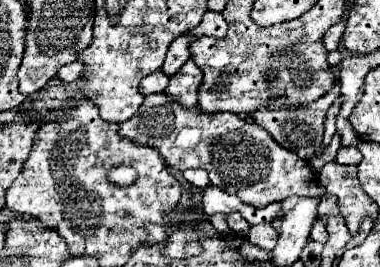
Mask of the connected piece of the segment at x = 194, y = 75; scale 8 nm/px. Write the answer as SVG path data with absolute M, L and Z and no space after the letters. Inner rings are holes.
M188 60L184 68L180 68L180 72L170 76L170 84L164 92L172 100L176 100L182 108L196 108L198 106L196 92L198 92L200 82L202 82L200 68L192 60Z

